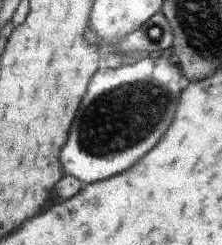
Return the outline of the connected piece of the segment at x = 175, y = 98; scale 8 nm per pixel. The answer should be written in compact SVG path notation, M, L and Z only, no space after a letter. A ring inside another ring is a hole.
M170 54L117 68L101 66L89 81L63 147L63 169L86 184L107 180L135 165L171 125L182 91L182 71Z

